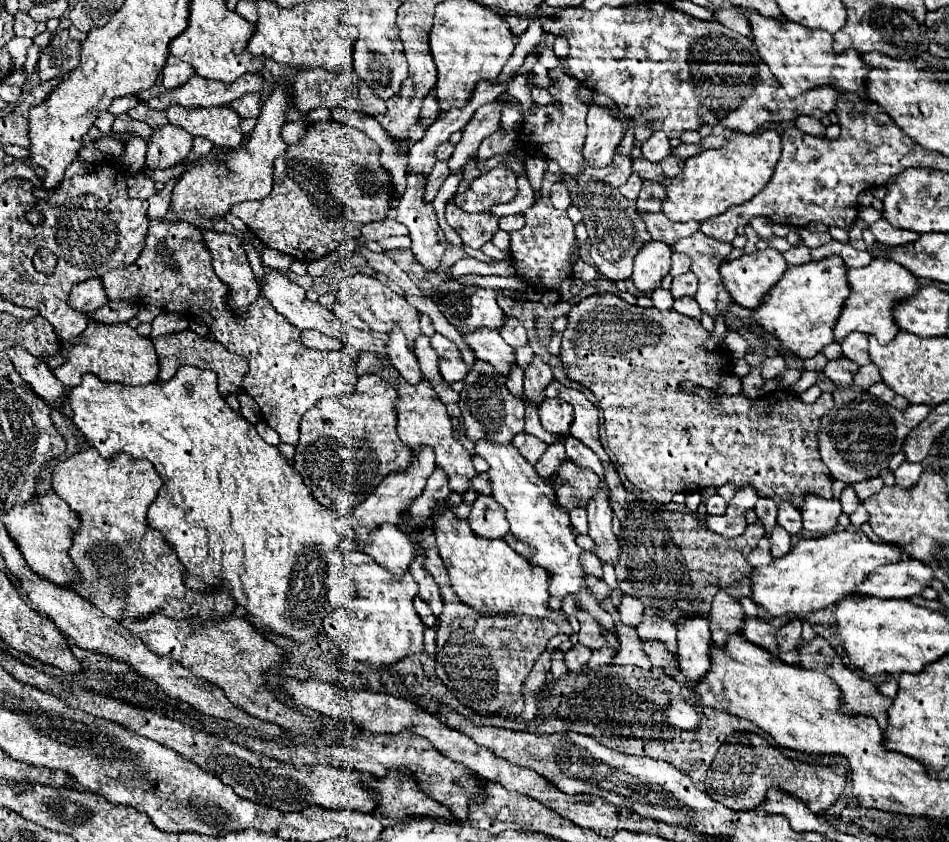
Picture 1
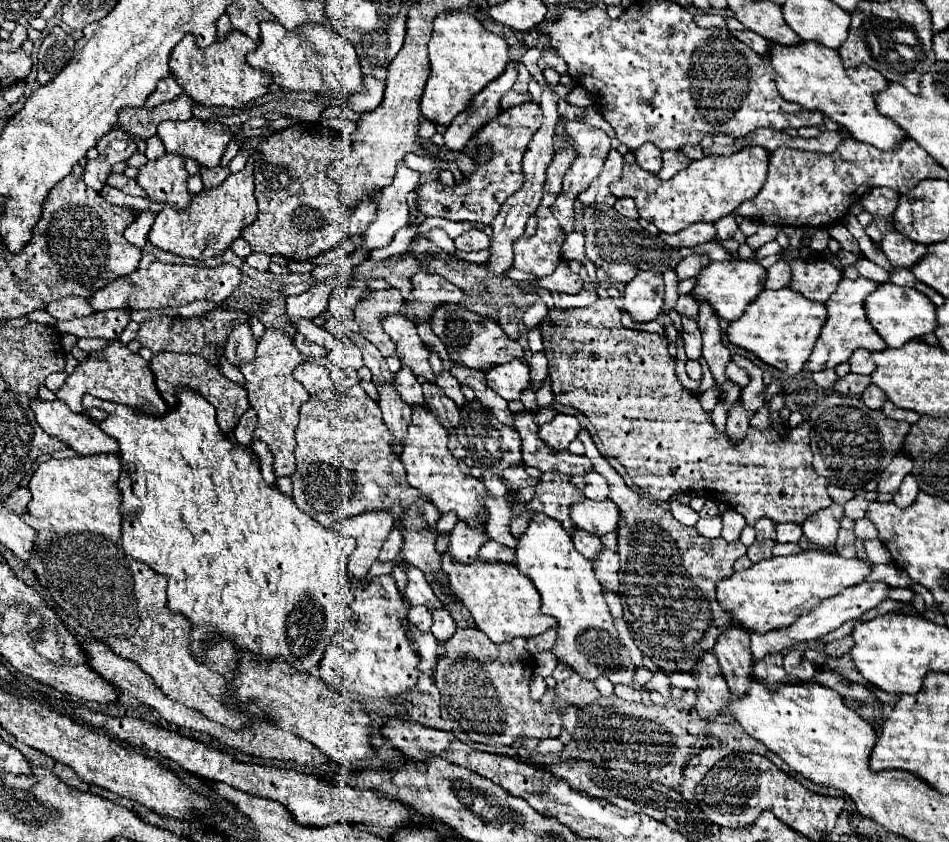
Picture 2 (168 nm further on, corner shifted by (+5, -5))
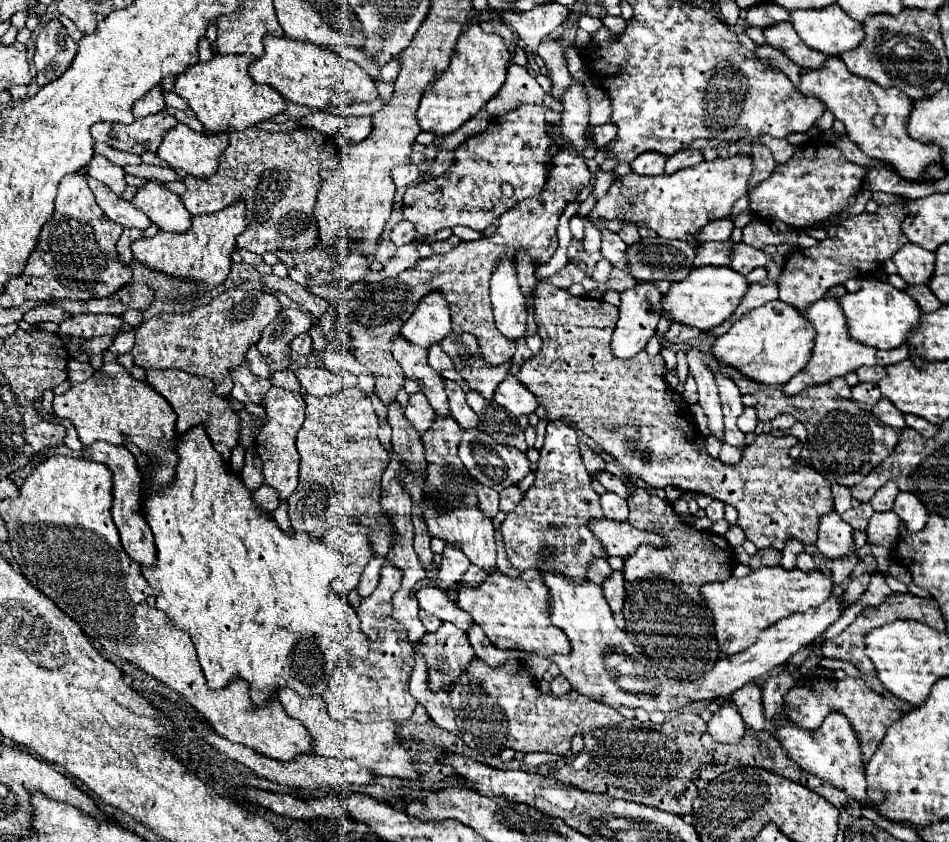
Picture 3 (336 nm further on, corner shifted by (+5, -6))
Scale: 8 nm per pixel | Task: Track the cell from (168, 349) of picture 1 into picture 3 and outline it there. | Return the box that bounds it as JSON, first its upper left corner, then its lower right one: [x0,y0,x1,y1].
[147,370,239,462]

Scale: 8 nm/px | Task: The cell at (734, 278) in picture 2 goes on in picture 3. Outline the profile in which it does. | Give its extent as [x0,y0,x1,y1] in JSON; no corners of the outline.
[661,266,749,332]

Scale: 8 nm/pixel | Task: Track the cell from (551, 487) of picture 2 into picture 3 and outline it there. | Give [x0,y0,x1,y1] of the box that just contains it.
[501,420,609,582]

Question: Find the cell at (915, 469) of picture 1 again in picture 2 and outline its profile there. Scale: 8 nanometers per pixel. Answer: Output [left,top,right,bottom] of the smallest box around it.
[893,473,919,507]

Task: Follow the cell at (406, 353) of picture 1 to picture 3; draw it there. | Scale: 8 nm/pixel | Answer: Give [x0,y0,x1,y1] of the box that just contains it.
[405,392,435,434]

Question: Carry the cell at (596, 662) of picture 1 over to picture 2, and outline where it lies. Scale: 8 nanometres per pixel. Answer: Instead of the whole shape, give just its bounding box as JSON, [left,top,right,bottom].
[435,627,599,743]

